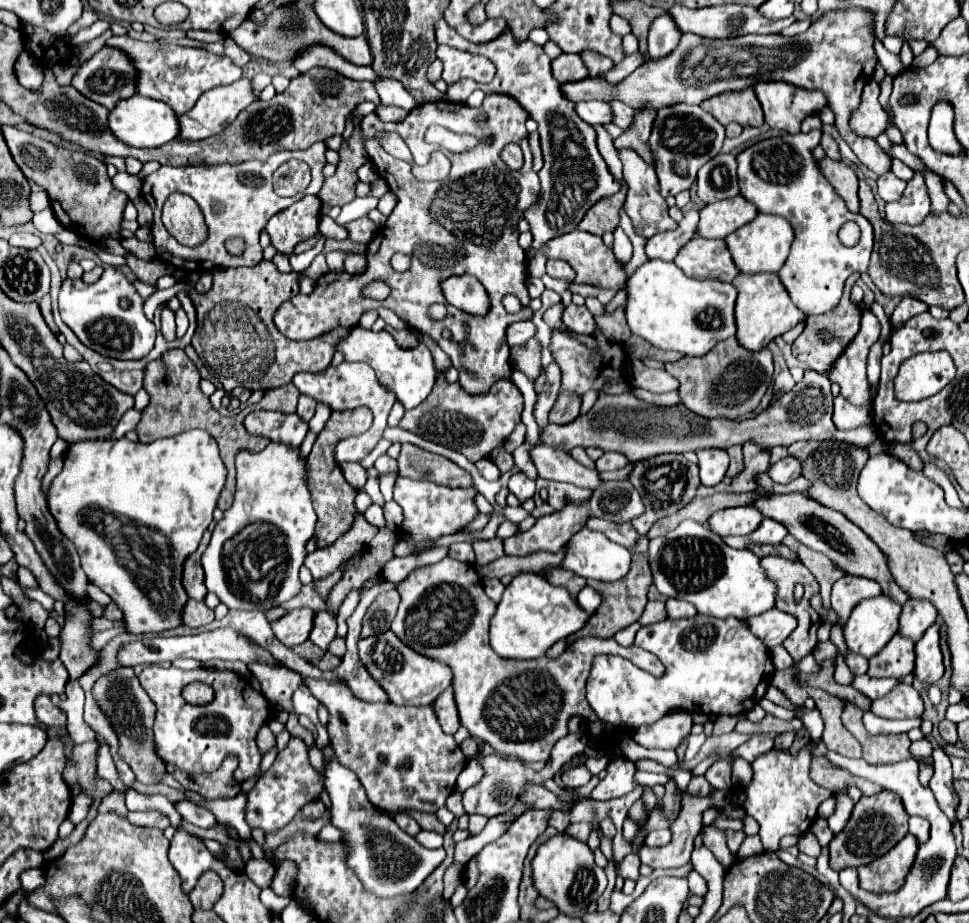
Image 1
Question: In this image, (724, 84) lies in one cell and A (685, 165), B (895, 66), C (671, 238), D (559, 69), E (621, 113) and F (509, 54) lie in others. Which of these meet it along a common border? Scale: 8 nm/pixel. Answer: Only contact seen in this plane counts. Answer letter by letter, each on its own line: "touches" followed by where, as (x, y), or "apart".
A: touches (677, 103)
B: touches (874, 48)
C: apart
D: touches (574, 80)
E: touches (623, 102)
F: touches (565, 96)

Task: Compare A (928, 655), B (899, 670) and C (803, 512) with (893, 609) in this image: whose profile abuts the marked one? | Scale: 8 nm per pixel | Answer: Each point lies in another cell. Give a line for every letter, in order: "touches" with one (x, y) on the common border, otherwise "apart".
A: apart
B: touches (885, 645)
C: touches (892, 598)

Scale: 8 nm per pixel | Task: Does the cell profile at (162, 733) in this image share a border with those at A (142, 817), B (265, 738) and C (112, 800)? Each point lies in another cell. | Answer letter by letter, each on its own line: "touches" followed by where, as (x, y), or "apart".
A: apart
B: touches (256, 742)
C: apart

